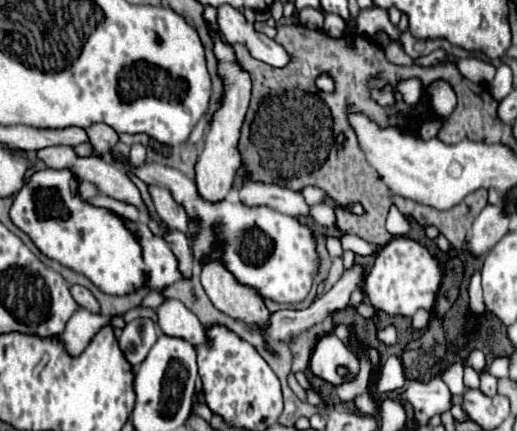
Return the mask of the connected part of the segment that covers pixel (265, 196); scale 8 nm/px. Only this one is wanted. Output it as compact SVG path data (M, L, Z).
M247 181L241 187L241 201L249 207L267 205L271 209L277 209L293 217L309 215L309 205L305 203L301 191L287 191L287 187L275 187L275 183Z

